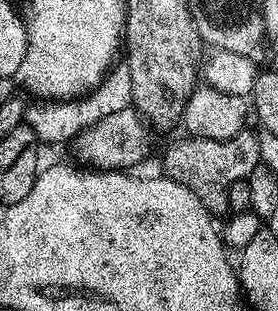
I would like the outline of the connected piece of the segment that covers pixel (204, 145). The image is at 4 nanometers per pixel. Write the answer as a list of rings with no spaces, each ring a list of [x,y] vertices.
[[[243,130],[227,140],[209,140],[199,136],[187,135],[186,140],[178,140],[166,152],[162,164],[165,175],[169,179],[180,182],[212,214],[224,214],[230,212],[230,203],[228,202],[228,190],[232,182],[240,182],[242,179],[253,174],[253,170],[260,164],[262,155],[260,154],[259,133],[257,131]]]

